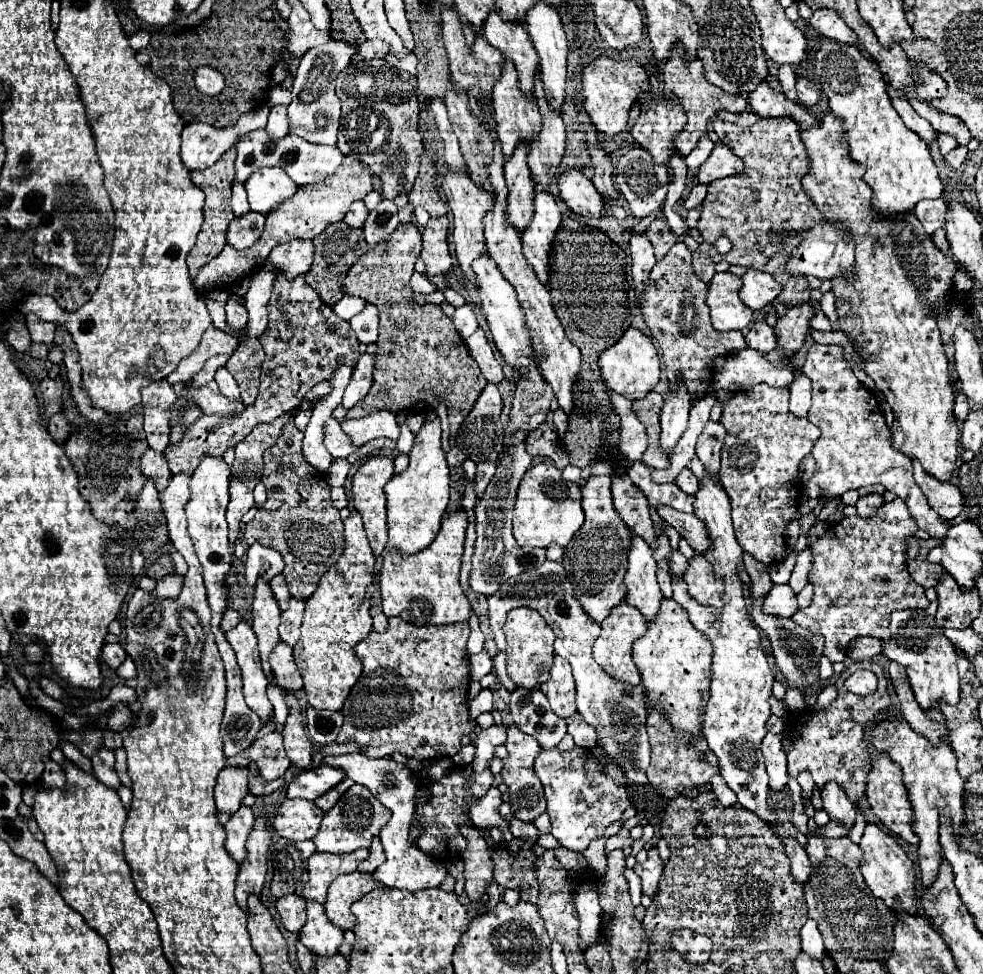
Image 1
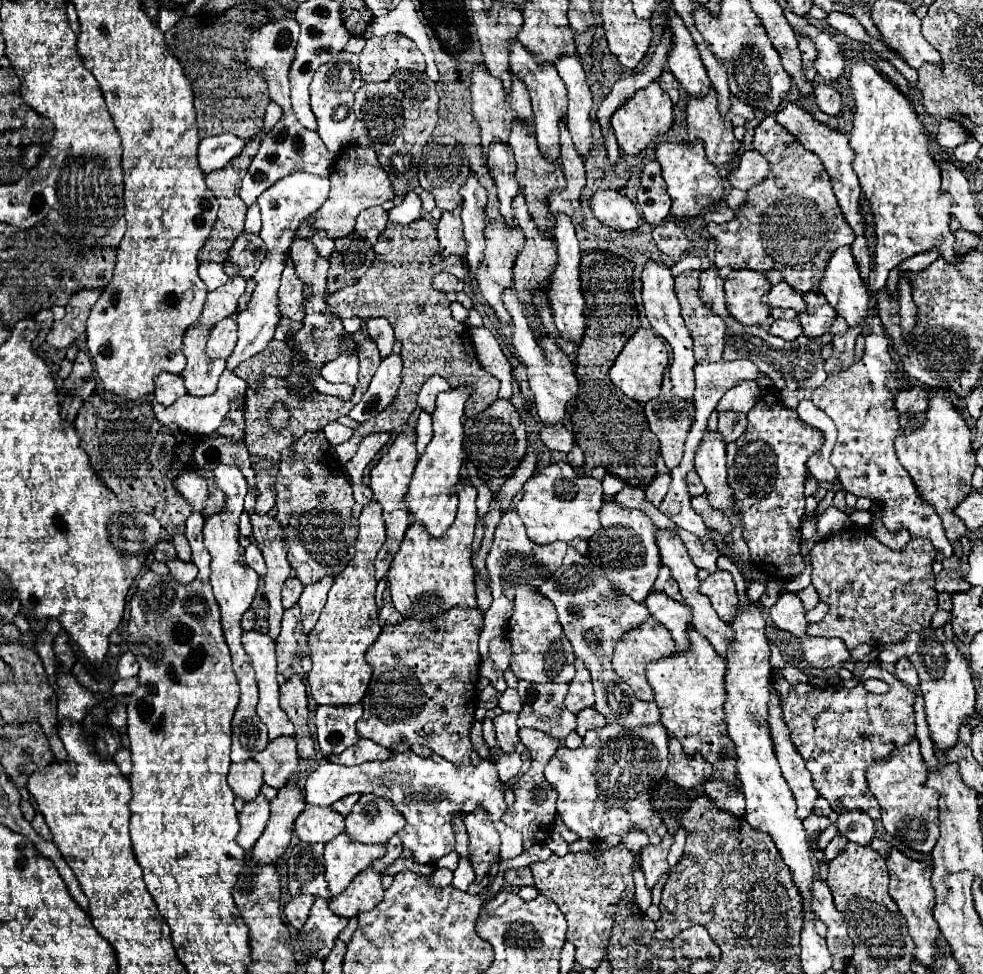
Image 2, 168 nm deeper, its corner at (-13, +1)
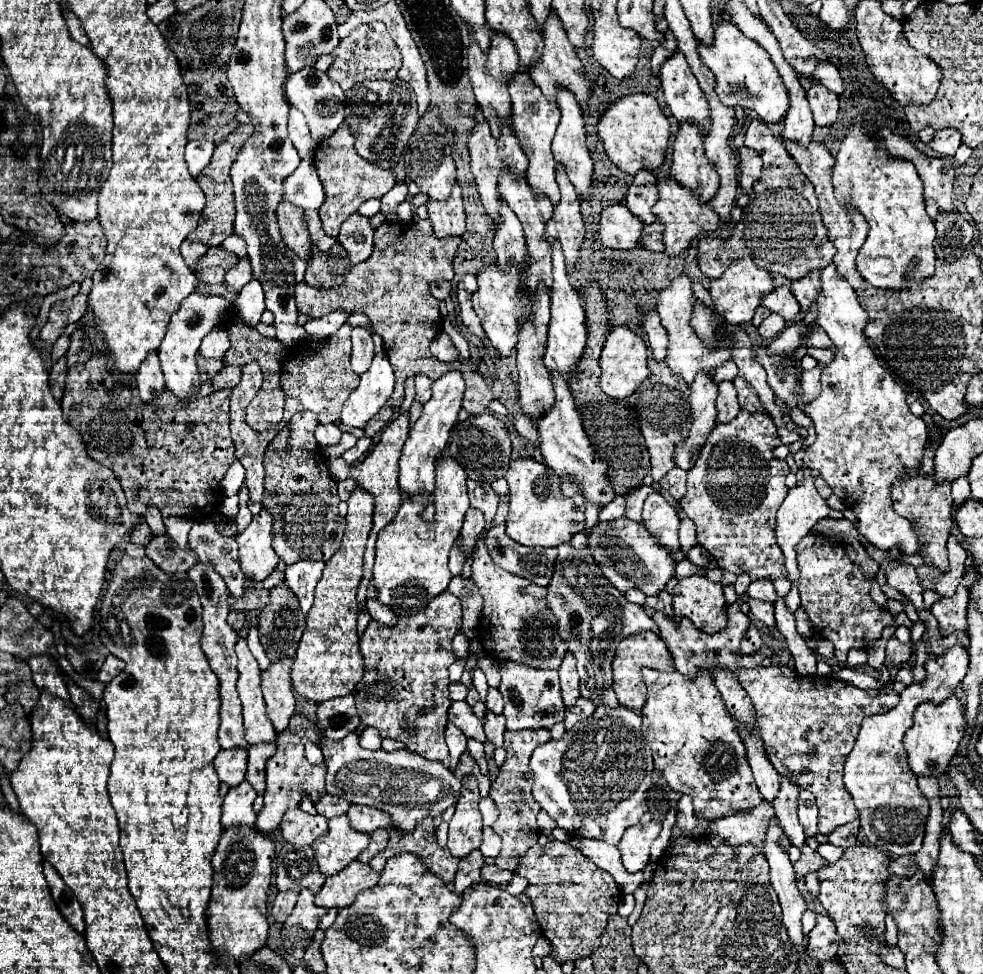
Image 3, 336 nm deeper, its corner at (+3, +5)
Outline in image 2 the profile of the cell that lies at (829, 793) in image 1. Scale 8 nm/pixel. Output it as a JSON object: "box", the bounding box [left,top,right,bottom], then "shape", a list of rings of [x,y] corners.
{"box":[838,812,876,846],"shape":[[[852,812],[852,814],[838,816],[838,832],[842,836],[846,836],[850,842],[856,842],[856,844],[862,844],[862,846],[870,846],[876,829],[874,820],[868,814]]]}

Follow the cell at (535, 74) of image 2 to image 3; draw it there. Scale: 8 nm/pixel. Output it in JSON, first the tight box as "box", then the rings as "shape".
{"box":[508,72,560,204],"shape":[[[516,72],[508,78],[508,92],[512,98],[512,126],[514,132],[520,140],[520,146],[524,150],[524,154],[528,156],[528,170],[526,170],[526,178],[528,184],[532,184],[534,192],[540,192],[542,196],[548,196],[552,200],[552,204],[558,204],[560,200],[560,192],[554,180],[554,172],[556,172],[556,160],[552,156],[550,144],[554,138],[554,132],[558,128],[558,120],[560,120],[560,110],[556,106],[556,102],[550,102],[540,88],[536,88],[536,84],[532,84],[532,78],[526,72]]]}

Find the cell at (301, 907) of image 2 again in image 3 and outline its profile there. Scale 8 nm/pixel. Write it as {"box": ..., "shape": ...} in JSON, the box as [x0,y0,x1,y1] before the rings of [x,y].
{"box":[270,892,298,922],"shape":[[[278,892],[276,900],[272,904],[272,910],[270,910],[276,922],[284,922],[290,916],[290,912],[296,906],[296,898],[298,898],[296,892]]]}

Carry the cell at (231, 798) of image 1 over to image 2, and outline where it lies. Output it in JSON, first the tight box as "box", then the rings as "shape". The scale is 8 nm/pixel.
{"box":[228,760,264,802],"shape":[[[254,760],[230,764],[228,784],[238,798],[242,798],[244,802],[252,802],[264,784],[260,764],[256,764]]]}

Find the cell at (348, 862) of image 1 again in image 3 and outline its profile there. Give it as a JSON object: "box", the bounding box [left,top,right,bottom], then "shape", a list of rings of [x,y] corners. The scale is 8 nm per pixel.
{"box":[312,816,370,878],"shape":[[[336,816],[330,820],[330,828],[324,836],[316,838],[312,844],[320,874],[330,878],[344,870],[350,862],[358,858],[362,850],[366,850],[370,836],[364,832],[356,832],[348,816]]]}

